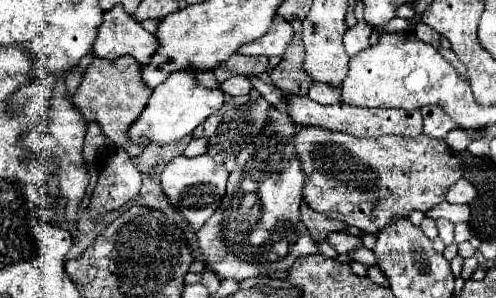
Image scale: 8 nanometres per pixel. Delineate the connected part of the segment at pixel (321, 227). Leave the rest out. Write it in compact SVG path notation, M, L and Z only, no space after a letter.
M302 206L300 212L302 212L302 222L306 224L306 228L310 230L310 234L316 241L326 238L332 232L342 232L347 228L344 222L318 214L308 206Z

